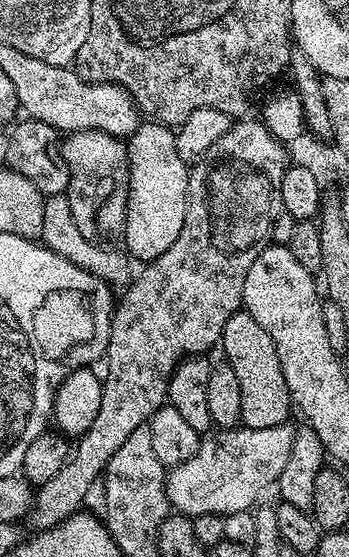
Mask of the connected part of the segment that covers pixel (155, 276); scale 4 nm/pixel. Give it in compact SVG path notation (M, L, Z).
M241 118L239 121L233 122L232 127L225 135L220 137L195 163L191 164L188 173L188 200L186 201L186 221L182 225L182 233L178 233L178 241L174 241L174 245L170 245L170 249L166 249L166 253L162 253L162 257L158 257L154 262L147 264L143 268L144 272L140 276L133 278L127 284L128 292L124 296L119 296L118 302L115 304L112 312L112 328L110 329L110 341L108 342L108 354L106 356L106 364L108 363L108 375L112 379L105 378L103 380L104 388L102 389L102 405L98 405L98 414L94 416L94 425L90 425L90 429L86 429L86 433L79 436L77 445L71 452L69 461L66 465L62 465L62 469L58 473L58 477L54 477L50 481L39 484L35 488L32 507L26 516L26 523L32 526L33 532L49 531L52 527L56 527L62 520L68 519L69 516L75 514L80 508L83 508L83 497L89 484L93 484L94 480L103 476L106 465L110 461L110 457L114 457L114 453L118 453L118 448L126 441L126 437L130 437L130 433L134 433L134 429L145 426L148 420L152 418L159 407L165 406L168 397L168 378L174 373L174 369L179 365L181 359L189 357L200 357L208 351L212 346L219 344L224 338L224 330L226 329L226 321L230 321L230 317L241 310L244 298L242 297L242 289L246 281L246 273L250 273L250 265L254 265L254 261L258 261L258 253L262 253L272 243L272 230L274 229L274 221L278 221L278 217L282 214L284 206L282 205L282 177L286 173L286 169L290 165L288 159L289 148L280 140L274 138L269 133L266 125L259 118L248 119Z

